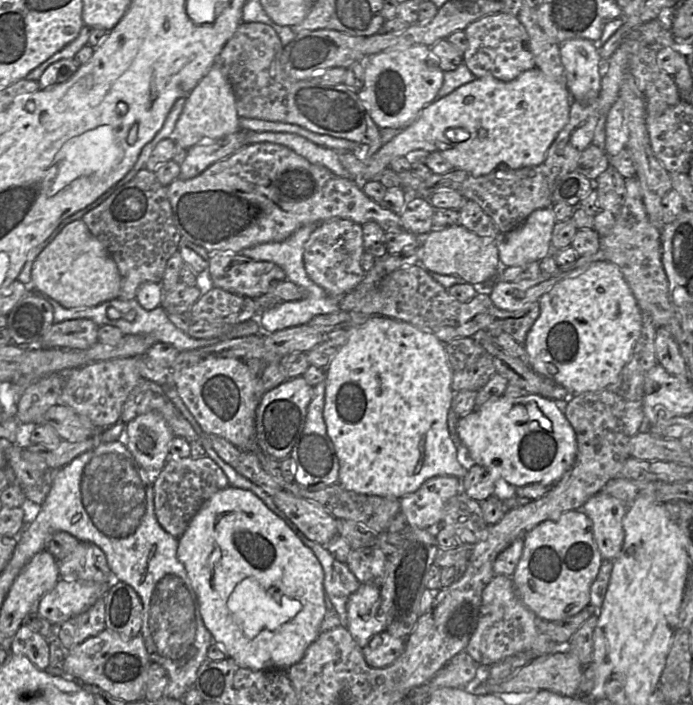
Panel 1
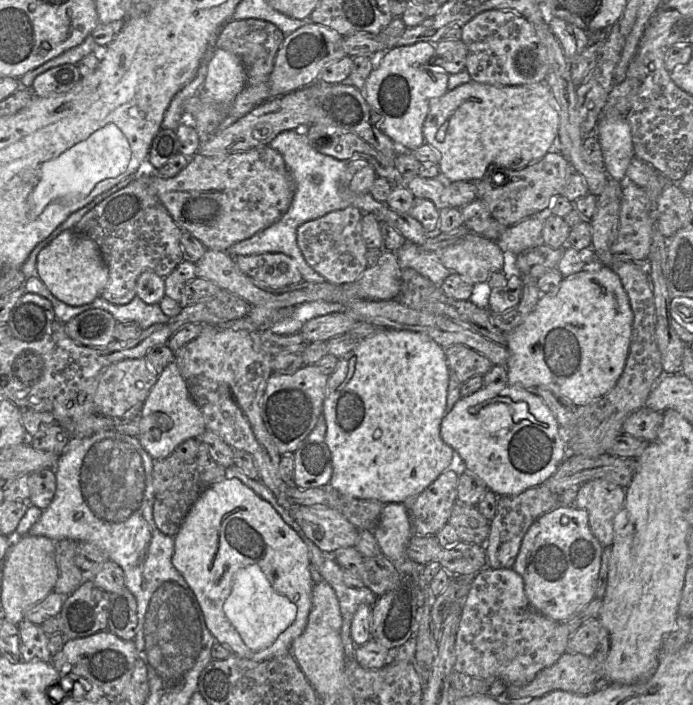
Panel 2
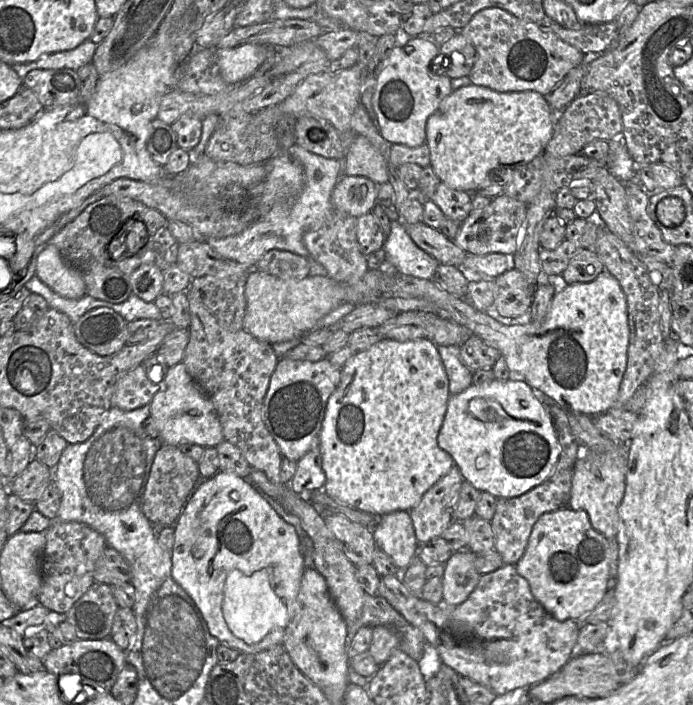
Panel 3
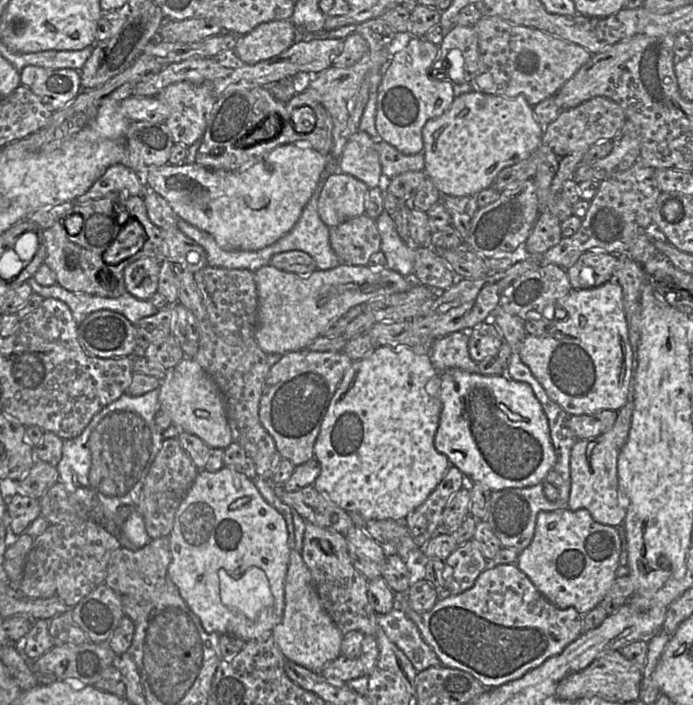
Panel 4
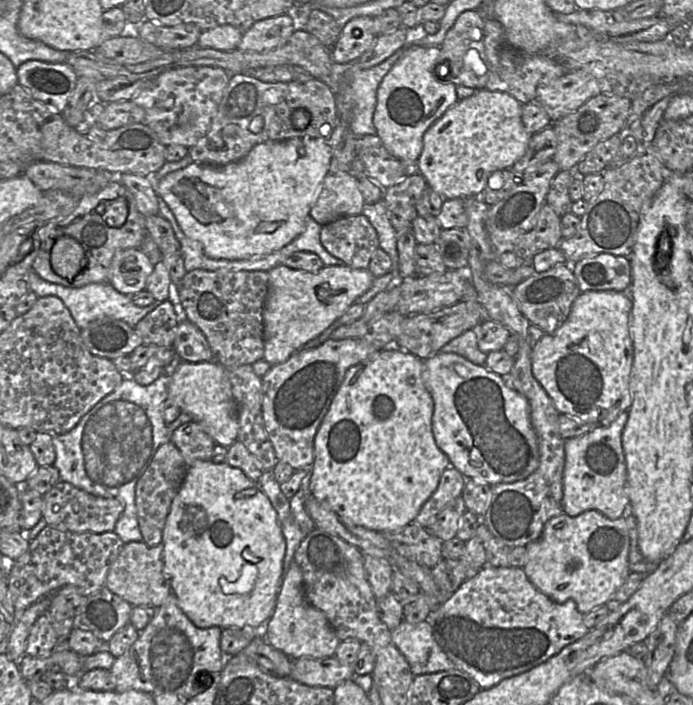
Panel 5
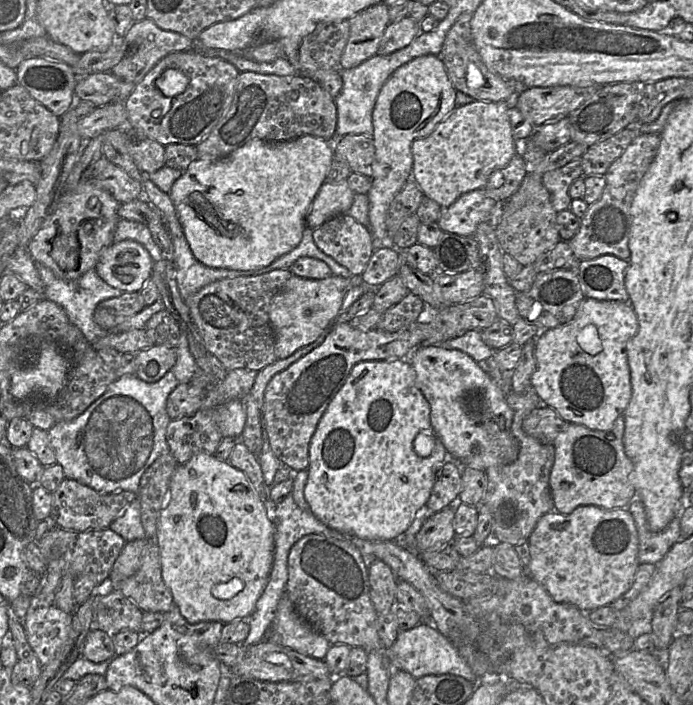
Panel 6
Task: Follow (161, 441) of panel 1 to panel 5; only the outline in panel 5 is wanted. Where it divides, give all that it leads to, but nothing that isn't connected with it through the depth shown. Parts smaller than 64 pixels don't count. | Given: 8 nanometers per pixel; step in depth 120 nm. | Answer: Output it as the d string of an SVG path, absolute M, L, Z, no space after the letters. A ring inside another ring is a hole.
M182 361L168 386L168 399L172 399L183 413L187 413L213 439L215 444L229 448L238 437L239 423L237 405L227 368L216 362L189 363Z

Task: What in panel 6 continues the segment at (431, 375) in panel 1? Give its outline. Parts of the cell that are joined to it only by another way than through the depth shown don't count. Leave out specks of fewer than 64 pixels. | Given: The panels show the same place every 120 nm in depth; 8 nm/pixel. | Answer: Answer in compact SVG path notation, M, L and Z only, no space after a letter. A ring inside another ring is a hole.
M408 357L360 362L352 368L346 382L329 403L312 436L309 446L308 478L304 496L314 516L331 529L347 536L355 536L369 541L397 541L417 517L423 519L421 512L425 510L437 480L437 469L448 459L447 450L431 426L430 405L416 385L416 374Z

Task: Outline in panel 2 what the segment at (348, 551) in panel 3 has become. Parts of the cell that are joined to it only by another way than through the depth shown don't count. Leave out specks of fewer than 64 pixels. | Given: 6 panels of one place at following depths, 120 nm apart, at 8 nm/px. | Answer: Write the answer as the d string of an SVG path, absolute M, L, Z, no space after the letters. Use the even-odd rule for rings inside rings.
M301 505L288 512L306 537L324 553L334 553L356 544L360 530L328 506Z

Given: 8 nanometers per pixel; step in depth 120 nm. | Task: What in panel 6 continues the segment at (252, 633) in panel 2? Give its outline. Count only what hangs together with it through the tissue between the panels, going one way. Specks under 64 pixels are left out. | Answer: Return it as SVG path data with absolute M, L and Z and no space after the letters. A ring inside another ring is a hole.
M205 453L196 454L186 463L179 465L170 481L166 507L160 512L155 540L160 552L163 581L169 588L174 603L189 623L218 621L226 624L236 619L248 619L250 617L269 581L275 552L275 524L270 520L264 502L243 471L235 468L228 461L221 461L214 455Z

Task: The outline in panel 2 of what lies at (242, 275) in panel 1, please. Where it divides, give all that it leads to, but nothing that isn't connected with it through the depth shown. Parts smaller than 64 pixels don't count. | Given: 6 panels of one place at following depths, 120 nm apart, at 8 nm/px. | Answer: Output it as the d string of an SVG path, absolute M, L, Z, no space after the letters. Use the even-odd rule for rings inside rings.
M283 253L233 257L240 271L262 290L270 291L303 281L296 261Z

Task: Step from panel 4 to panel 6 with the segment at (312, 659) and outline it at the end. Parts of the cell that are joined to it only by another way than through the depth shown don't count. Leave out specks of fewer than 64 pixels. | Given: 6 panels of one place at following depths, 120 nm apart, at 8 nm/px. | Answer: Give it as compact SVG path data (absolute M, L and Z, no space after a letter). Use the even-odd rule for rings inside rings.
M286 589L278 603L272 628L266 641L322 660L331 646L323 635L315 631L298 615L286 594Z

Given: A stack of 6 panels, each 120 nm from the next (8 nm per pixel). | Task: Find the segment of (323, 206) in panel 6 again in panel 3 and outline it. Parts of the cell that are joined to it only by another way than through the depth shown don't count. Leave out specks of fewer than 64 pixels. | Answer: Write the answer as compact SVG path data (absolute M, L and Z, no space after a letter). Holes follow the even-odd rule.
M343 175L332 192L332 203L337 210L359 218L376 205L377 190L369 178Z

